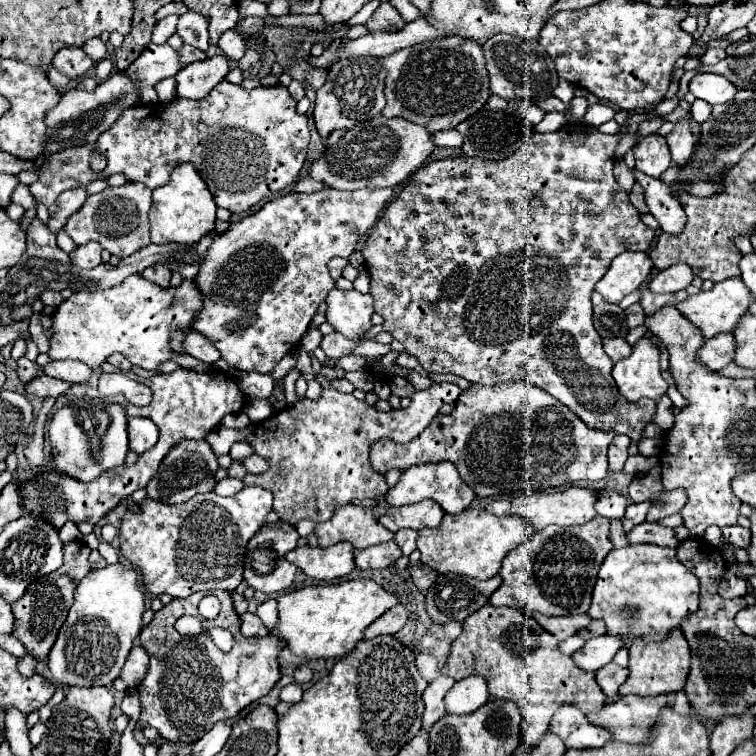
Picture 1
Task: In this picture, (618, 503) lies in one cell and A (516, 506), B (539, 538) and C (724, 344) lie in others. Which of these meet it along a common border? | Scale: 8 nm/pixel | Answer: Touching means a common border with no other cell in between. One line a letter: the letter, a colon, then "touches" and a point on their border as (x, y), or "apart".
A: touches (597, 501)
B: touches (604, 516)
C: apart

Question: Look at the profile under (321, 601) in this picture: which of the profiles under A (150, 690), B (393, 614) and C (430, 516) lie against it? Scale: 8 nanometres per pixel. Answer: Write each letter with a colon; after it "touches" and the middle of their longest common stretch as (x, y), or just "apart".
A: touches (279, 637)
B: touches (377, 618)
C: apart

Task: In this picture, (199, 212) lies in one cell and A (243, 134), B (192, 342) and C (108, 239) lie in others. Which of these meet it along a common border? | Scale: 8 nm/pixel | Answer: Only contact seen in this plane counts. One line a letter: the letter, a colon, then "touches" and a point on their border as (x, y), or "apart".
A: touches (201, 177)
B: apart
C: touches (148, 217)

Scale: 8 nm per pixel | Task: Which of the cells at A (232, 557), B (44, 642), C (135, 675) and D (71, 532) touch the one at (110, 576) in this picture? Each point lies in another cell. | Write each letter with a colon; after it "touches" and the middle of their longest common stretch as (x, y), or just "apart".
A: touches (135, 567)
B: touches (67, 614)
C: touches (126, 659)
D: apart

